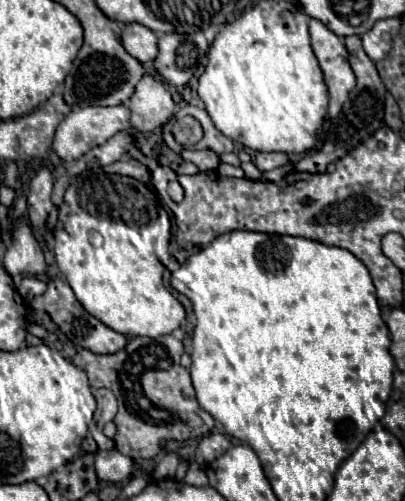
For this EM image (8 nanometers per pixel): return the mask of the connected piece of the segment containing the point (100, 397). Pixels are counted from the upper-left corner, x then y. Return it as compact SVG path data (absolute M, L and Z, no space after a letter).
M100 388L94 390L94 398L98 402L98 408L93 415L93 421L98 424L98 428L102 428L106 422L114 420L116 416L116 396L108 388Z

